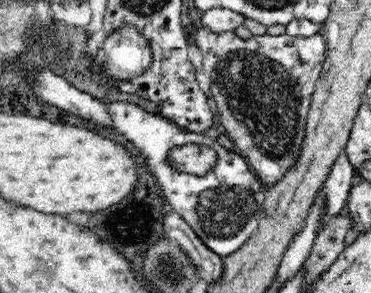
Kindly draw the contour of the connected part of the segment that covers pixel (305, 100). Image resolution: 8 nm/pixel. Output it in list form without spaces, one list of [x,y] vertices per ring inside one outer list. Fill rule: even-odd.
[[[205,26],[190,34],[191,41],[200,47],[202,69],[210,75],[210,91],[216,101],[217,126],[232,141],[234,150],[246,158],[248,166],[265,186],[280,181],[297,163],[305,139],[305,125],[316,80],[321,76],[326,53],[324,36],[294,37],[288,34],[272,36],[255,35],[247,40],[234,31],[214,33]]]

